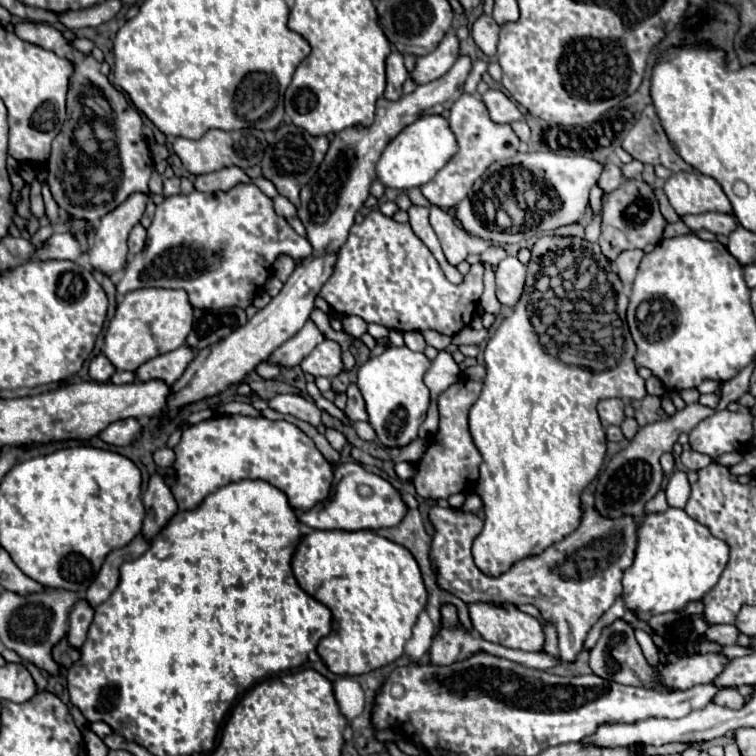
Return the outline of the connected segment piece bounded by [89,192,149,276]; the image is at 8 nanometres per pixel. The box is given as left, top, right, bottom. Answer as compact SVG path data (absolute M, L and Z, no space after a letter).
M133 192L123 204L101 218L95 230L95 244L91 248L91 264L105 274L113 274L127 258L129 230L139 224L149 196L145 192Z

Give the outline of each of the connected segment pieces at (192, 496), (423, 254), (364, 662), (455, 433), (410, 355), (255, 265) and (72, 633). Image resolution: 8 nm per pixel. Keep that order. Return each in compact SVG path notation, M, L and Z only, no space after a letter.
M215 416L205 422L193 424L187 430L183 430L181 442L175 446L175 464L173 468L177 470L177 478L169 478L167 482L173 490L173 496L179 504L179 510L193 510L199 506L199 502L215 492L221 486L227 486L231 482L239 482L245 478L259 478L281 492L287 494L289 504L297 510L309 510L319 502L319 498L327 498L327 490L331 488L331 478L333 478L333 466L321 456L321 452L315 448L315 444L295 426L285 420L273 422L267 418L247 418L247 416Z
M371 210L361 224L353 224L345 244L337 252L333 274L319 296L343 316L359 316L365 322L383 324L391 330L437 330L455 336L471 324L483 294L483 264L475 264L463 284L451 284L411 224L399 224Z
M317 530L305 536L293 558L293 572L299 586L333 612L333 630L317 646L319 656L333 674L357 676L401 658L417 616L427 606L427 590L411 552L371 530Z
M461 378L459 382L451 384L445 392L439 394L437 406L439 406L439 430L435 432L427 452L417 464L417 474L413 478L415 490L423 498L433 498L433 500L447 500L451 494L459 492L471 492L475 488L475 482L479 478L479 464L481 464L481 454L477 446L473 444L469 424L467 424L467 414L469 408L477 402L481 394L483 384Z
M407 346L389 348L381 356L367 360L357 372L357 386L365 398L369 424L375 428L385 446L405 446L417 438L429 408L429 388L423 382L431 362L423 352L413 352Z
M237 184L227 192L197 192L167 196L155 210L155 218L147 230L147 246L141 254L133 256L123 280L117 284L119 294L127 294L137 288L181 288L189 294L193 308L223 310L223 308L247 308L253 298L265 290L273 264L279 256L287 254L293 260L309 258L313 252L307 238L299 236L283 216L277 216L273 200L265 196L255 184Z
M81 598L73 604L71 612L69 612L69 630L67 630L67 638L73 646L83 646L83 642L87 640L87 632L89 632L89 626L93 622L93 606Z

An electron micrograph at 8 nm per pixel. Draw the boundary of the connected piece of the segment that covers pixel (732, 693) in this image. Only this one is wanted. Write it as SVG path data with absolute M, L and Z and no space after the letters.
M725 688L725 690L721 690L721 692L715 696L715 704L727 706L727 708L731 708L731 710L739 710L739 708L743 708L745 700L743 700L743 696L741 696L735 688Z

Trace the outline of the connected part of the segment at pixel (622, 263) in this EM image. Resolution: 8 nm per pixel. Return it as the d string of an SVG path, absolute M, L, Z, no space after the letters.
M629 250L629 252L623 252L617 262L615 262L615 272L619 276L621 282L625 284L631 284L635 280L635 274L637 274L637 266L643 258L643 252L641 250Z

